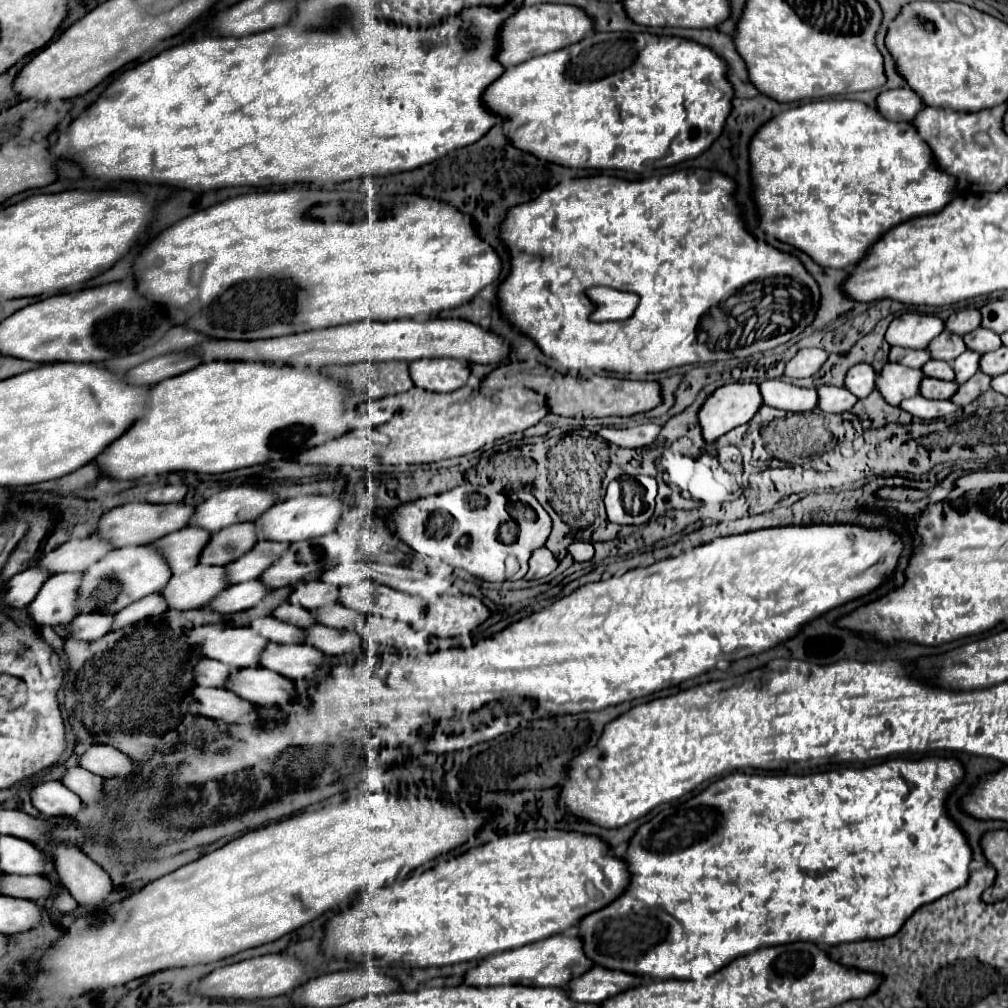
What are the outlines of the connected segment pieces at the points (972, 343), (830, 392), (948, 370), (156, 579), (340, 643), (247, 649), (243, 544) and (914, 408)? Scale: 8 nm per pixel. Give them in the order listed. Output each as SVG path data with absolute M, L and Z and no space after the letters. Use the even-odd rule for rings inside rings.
M977 328L971 334L963 336L963 342L969 350L975 350L979 354L993 352L1001 346L1001 338L993 330L983 330L983 328Z
M821 386L817 388L817 396L817 408L821 408L823 412L847 412L857 402L857 398L849 390L837 386Z
M929 360L923 366L923 374L925 376L931 376L931 378L939 378L939 380L955 380L955 374L953 374L951 364L941 362L941 360Z
M127 546L117 548L107 554L107 558L101 558L95 562L95 566L89 566L81 578L79 584L79 598L77 608L79 614L85 612L101 612L101 614L117 614L131 602L141 600L143 596L159 592L167 580L171 578L171 570L151 546Z
M313 624L305 632L305 644L315 646L327 656L337 656L337 654L347 654L357 650L361 646L361 638L357 634L351 634L347 630L335 630L323 624Z
M225 628L201 642L201 652L231 668L251 668L259 664L259 654L269 640L255 634L251 628Z
M243 522L239 526L227 526L219 532L213 532L207 546L203 548L199 562L209 566L225 566L235 558L243 556L257 544L255 524Z
M919 394L915 398L909 398L903 404L899 404L899 408L905 410L905 412L909 412L911 416L917 416L917 418L923 418L923 420L935 420L935 418L953 414L957 410L957 406L951 400L935 402L935 400L919 398Z

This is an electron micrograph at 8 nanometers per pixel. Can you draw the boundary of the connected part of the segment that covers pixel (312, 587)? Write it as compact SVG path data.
M313 580L313 582L301 582L299 586L295 586L295 590L289 594L287 602L289 604L299 604L307 610L315 610L319 606L331 606L337 604L339 598L339 588Z

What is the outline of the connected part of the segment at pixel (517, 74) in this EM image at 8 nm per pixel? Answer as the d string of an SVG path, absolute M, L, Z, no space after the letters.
M595 32L595 34L587 34L587 38L583 38L581 42L571 44L563 50L543 54L539 58L531 58L515 68L507 68L499 76L499 80L489 84L487 90L483 92L483 106L491 114L507 120L505 136L517 150L529 152L529 154L537 156L539 160L553 162L553 164L565 166L565 168L643 172L645 166L667 168L667 166L675 166L683 160L695 158L701 152L705 152L723 130L723 122L725 122L727 114L731 112L731 94L733 94L731 84L727 82L727 78L723 78L723 62L719 62L719 58L715 58L715 54L711 54L711 50L703 50L703 46L695 46L695 42L683 42L683 38L675 38L675 36L653 36L647 32L637 32L637 34L633 34L633 32Z

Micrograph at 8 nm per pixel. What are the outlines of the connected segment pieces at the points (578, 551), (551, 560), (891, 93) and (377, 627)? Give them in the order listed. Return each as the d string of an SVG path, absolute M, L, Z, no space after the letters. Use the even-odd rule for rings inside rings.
M573 542L569 544L567 552L573 556L575 562L585 562L593 558L593 544L591 542Z
M537 548L537 550L531 554L531 558L529 558L529 570L527 570L525 578L527 578L527 580L541 578L541 576L551 574L555 568L557 568L555 556L553 556L547 548Z
M897 88L881 92L875 100L875 108L883 118L891 122L909 122L923 108L923 102L919 100L919 96L915 96L913 90Z
M367 616L361 636L367 644L389 644L397 650L427 650L427 636L415 634L409 624L381 616Z

